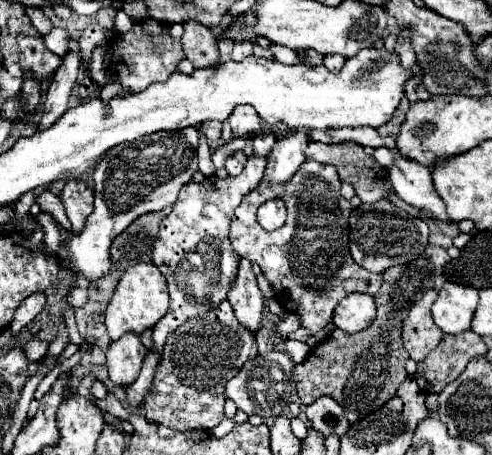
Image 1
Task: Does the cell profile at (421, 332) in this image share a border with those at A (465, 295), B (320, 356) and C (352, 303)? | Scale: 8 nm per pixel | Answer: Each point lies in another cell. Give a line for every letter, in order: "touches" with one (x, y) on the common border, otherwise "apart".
A: touches (432, 316)
B: touches (402, 320)
C: apart

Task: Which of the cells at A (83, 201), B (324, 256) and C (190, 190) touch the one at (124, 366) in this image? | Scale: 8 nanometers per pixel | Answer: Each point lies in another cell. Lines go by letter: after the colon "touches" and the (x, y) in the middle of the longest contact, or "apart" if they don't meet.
A: apart
B: apart
C: touches (140, 371)

